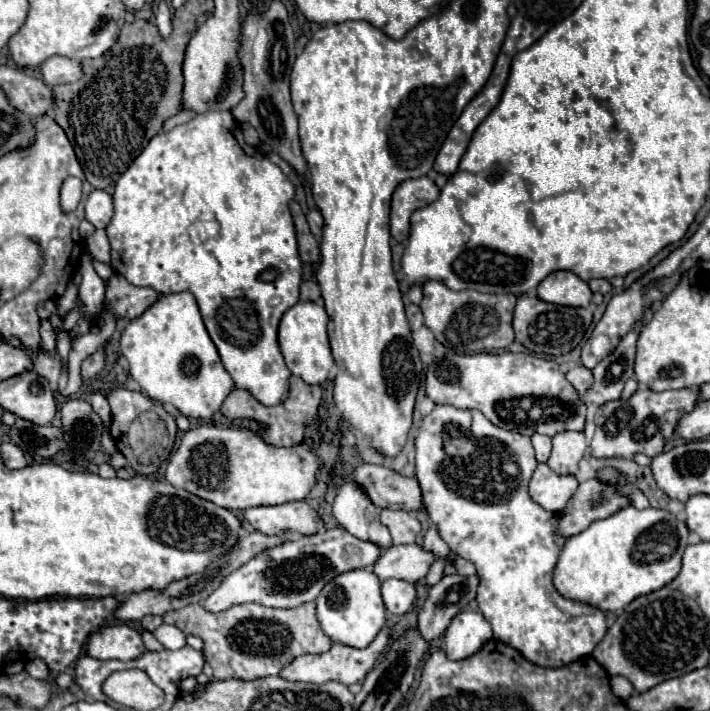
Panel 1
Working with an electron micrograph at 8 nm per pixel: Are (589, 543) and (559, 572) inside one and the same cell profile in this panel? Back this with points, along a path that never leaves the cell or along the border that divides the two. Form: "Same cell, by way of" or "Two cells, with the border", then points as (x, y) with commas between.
Same cell, by way of (565, 561)

